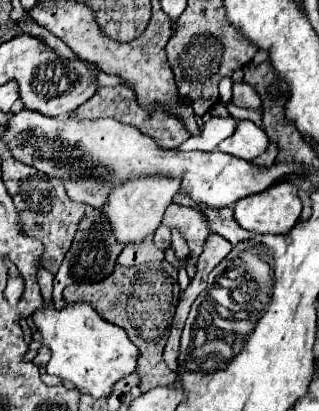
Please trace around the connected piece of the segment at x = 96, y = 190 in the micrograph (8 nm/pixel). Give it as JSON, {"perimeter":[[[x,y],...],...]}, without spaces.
{"perimeter":[[[69,180],[65,188],[75,202],[83,202],[93,208],[101,208],[101,204],[105,204],[111,190],[109,184],[101,184],[97,180]]]}

